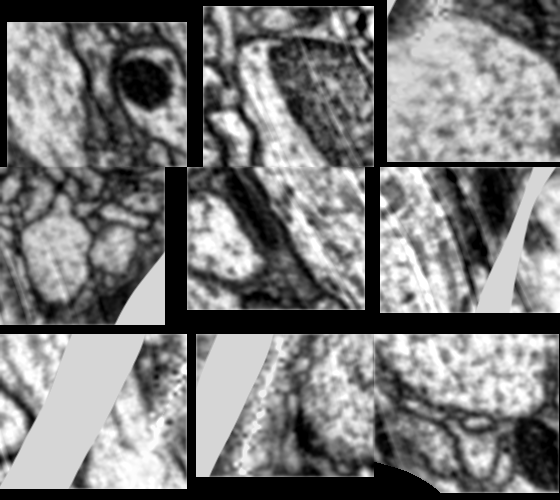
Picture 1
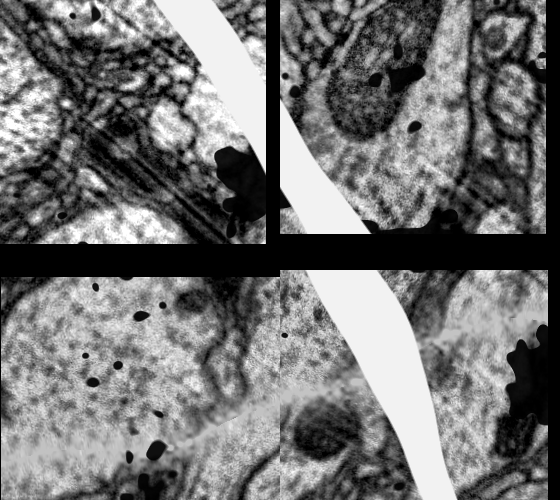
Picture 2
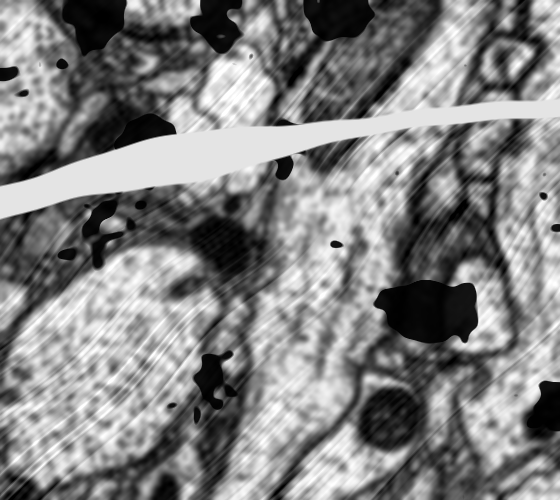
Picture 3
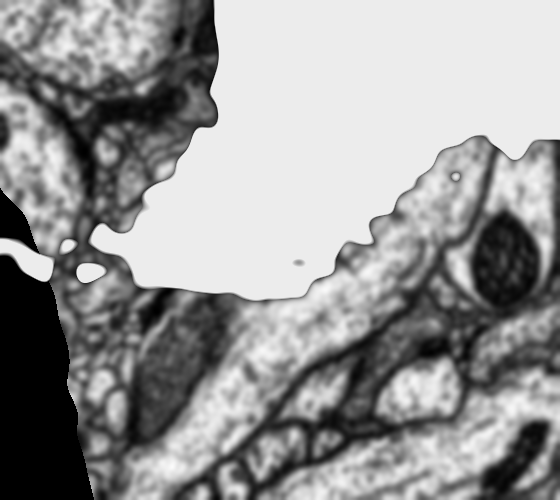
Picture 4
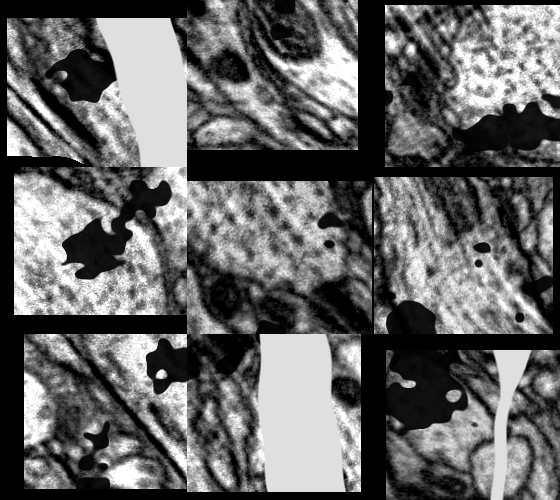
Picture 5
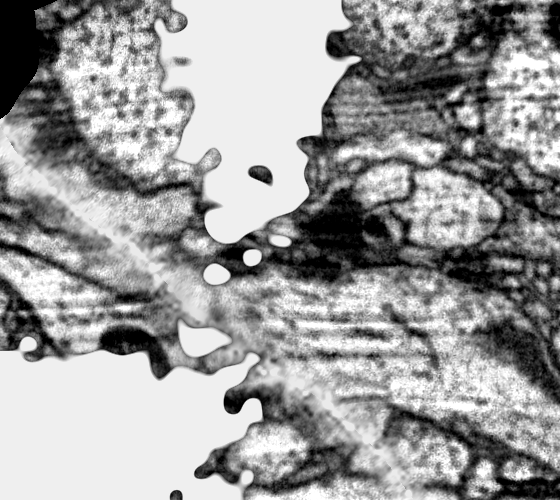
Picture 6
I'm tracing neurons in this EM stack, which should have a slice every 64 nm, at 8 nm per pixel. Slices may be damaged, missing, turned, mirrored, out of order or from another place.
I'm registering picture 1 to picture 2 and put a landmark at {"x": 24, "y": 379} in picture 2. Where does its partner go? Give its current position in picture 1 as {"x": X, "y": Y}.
{"x": 537, "y": 128}

